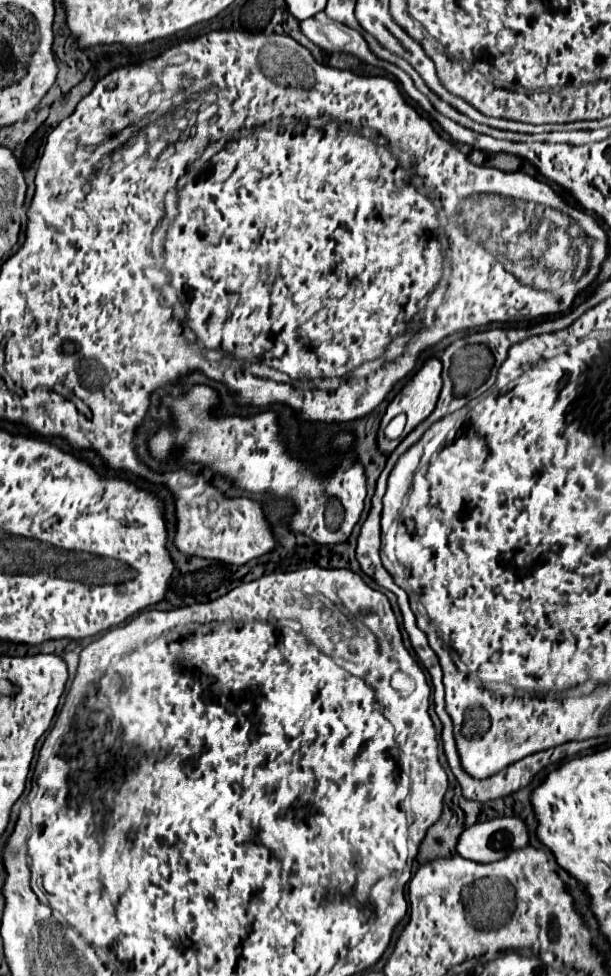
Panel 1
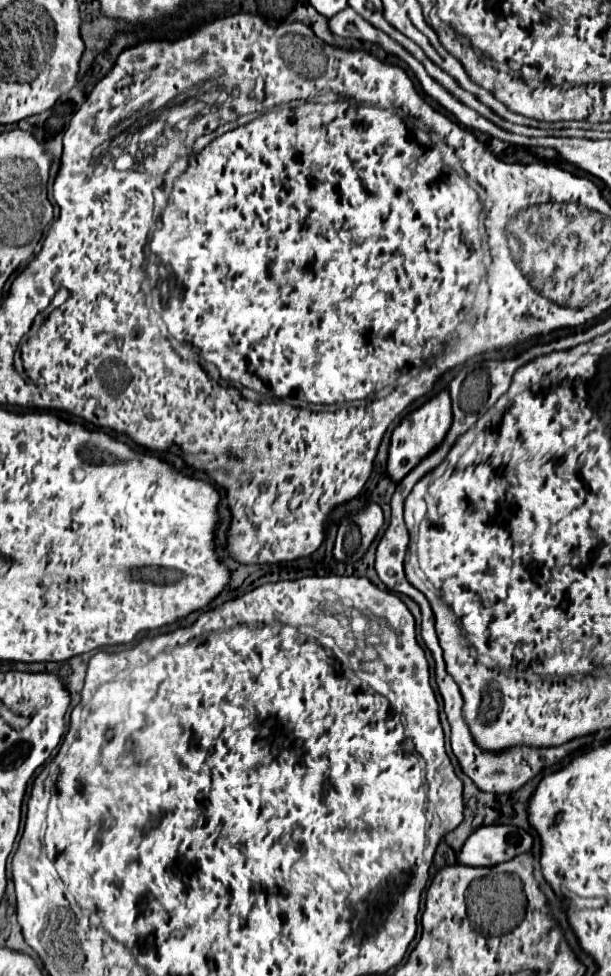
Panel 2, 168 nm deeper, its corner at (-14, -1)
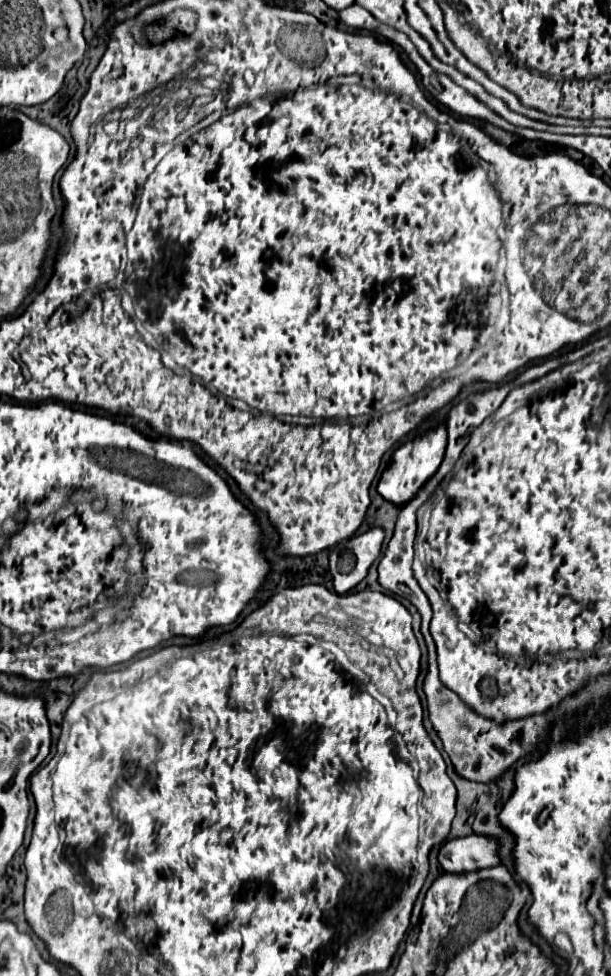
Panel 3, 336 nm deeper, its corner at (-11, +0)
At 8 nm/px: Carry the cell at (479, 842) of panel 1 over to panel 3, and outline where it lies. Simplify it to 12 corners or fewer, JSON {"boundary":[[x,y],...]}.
{"boundary":[[469,835],[447,841],[447,873],[495,867],[499,839]]}

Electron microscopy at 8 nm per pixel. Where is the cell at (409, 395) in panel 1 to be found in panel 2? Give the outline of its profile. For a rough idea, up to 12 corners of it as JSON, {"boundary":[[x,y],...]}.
{"boundary":[[448,390],[408,414],[392,432],[388,476],[402,480],[450,424]]}

